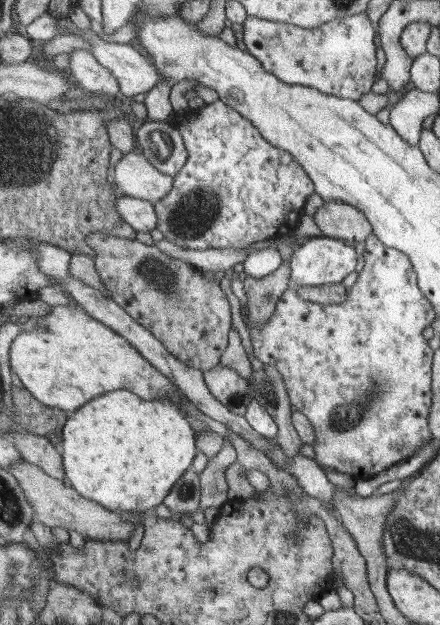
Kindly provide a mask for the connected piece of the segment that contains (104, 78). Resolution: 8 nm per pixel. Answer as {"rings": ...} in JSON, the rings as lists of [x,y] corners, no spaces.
{"rings":[[[92,51],[70,52],[69,67],[75,79],[85,87],[86,96],[104,93],[110,98],[121,92],[119,80],[108,67],[102,65]]]}

